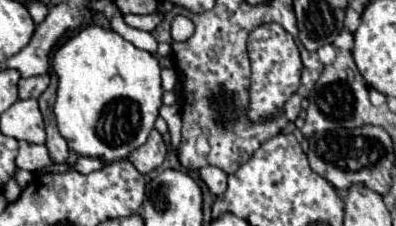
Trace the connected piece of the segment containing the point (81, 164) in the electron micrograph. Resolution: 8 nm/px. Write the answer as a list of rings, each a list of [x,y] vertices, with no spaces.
[[[79,158],[73,166],[73,170],[81,172],[81,174],[89,174],[93,170],[99,170],[99,168],[103,168],[103,162],[97,158]]]

